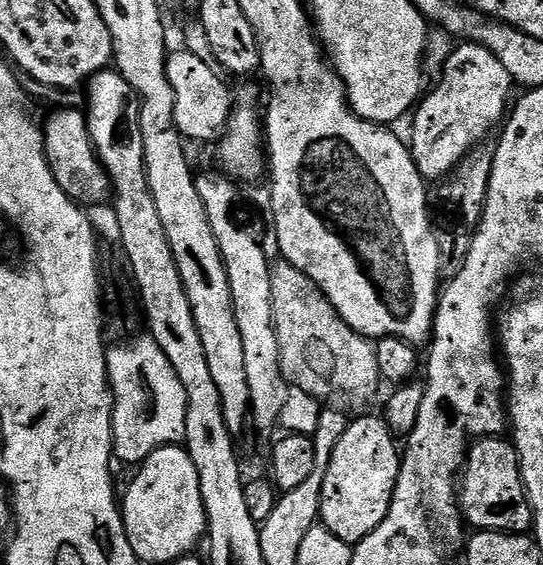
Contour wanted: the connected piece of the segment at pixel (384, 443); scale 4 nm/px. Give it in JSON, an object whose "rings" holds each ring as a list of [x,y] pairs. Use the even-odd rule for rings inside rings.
{"rings":[[[381,416],[358,417],[355,421],[353,418],[347,424],[344,435],[340,435],[340,443],[336,443],[336,451],[332,451],[332,459],[324,475],[324,487],[318,512],[321,524],[325,525],[328,531],[332,531],[336,539],[344,539],[344,543],[348,543],[351,547],[357,545],[373,529],[380,527],[380,523],[388,515],[388,507],[392,503],[401,466],[399,442],[386,426],[385,420]]]}

